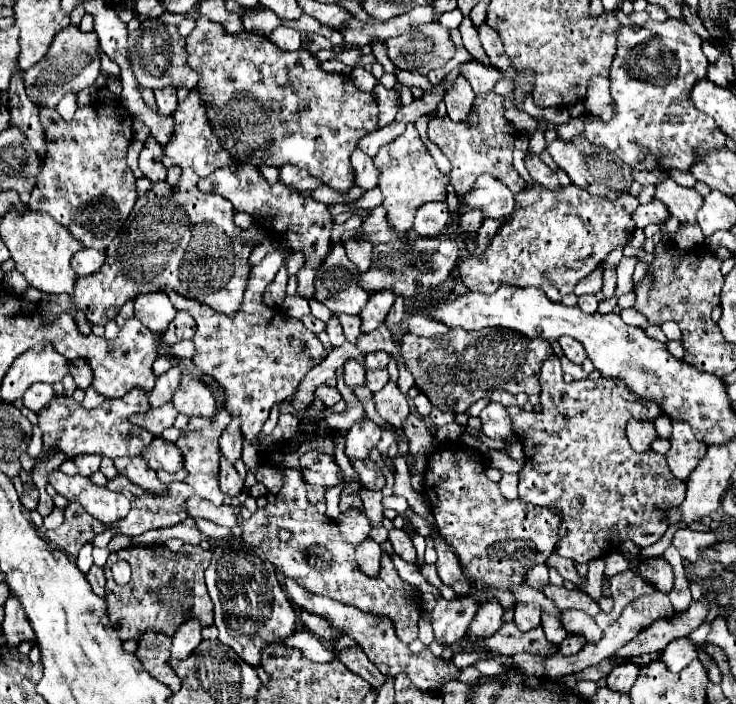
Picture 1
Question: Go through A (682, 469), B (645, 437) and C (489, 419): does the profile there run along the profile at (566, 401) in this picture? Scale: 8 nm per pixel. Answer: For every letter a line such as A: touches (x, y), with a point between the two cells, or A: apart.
A: touches (671, 472)
B: touches (628, 438)
C: touches (507, 414)

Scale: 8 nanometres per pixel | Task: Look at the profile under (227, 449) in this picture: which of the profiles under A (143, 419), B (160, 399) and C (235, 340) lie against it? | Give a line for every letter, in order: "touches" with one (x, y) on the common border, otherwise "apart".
A: apart
B: apart
C: touches (240, 423)

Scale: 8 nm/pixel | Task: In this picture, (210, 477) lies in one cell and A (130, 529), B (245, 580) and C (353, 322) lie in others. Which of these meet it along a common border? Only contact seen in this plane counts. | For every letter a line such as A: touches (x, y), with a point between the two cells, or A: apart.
A: touches (189, 485)
B: apart
C: apart

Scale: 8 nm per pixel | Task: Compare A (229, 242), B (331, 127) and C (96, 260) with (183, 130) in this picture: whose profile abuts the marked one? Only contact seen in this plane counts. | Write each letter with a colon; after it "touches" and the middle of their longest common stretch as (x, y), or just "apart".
A: touches (192, 170)
B: touches (211, 128)
C: apart

